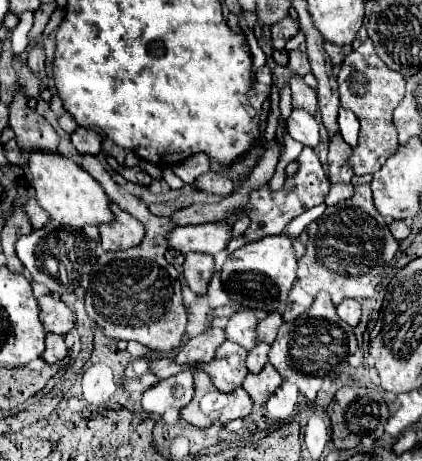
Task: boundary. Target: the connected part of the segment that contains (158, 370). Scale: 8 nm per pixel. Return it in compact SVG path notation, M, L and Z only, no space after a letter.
M155 358L155 360L149 360L149 368L159 380L163 380L163 378L177 374L179 370L185 370L187 366L177 366L177 364L173 364L171 358Z

